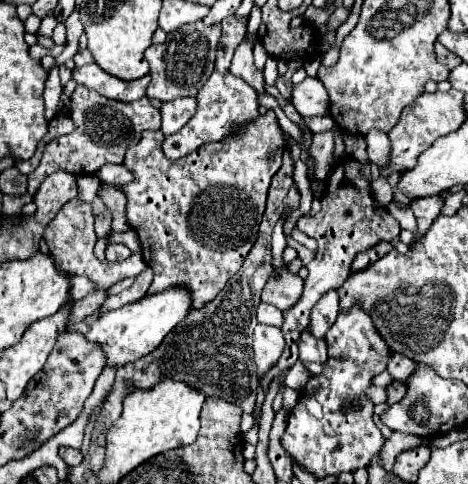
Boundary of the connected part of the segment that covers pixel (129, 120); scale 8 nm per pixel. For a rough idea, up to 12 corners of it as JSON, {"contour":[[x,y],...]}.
{"contour":[[78,84],[74,132],[46,146],[28,194],[58,170],[122,164],[144,130],[160,130],[148,98],[118,102]]}

